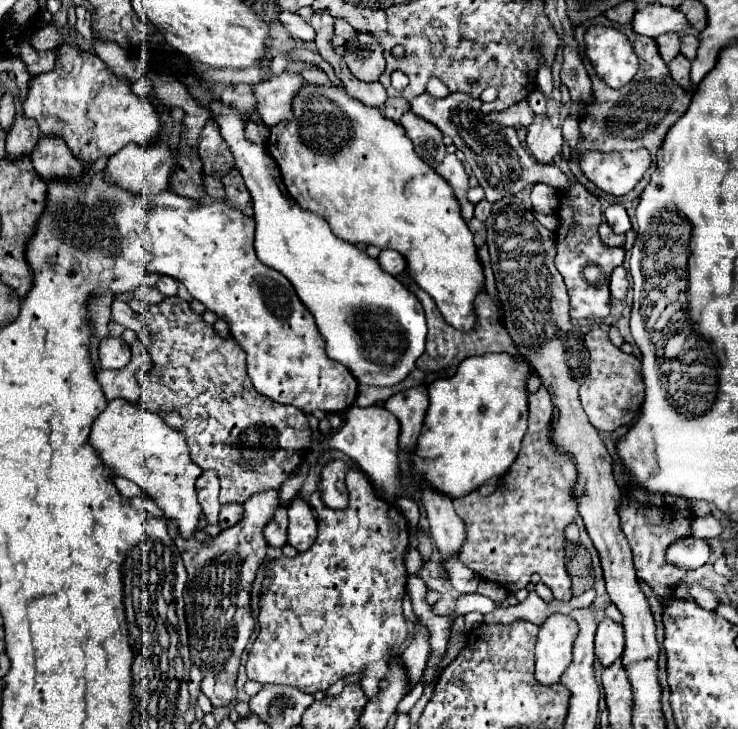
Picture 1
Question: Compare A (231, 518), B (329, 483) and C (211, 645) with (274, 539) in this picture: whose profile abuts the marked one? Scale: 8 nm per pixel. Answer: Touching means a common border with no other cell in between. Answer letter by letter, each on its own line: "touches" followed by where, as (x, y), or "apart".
A: apart
B: apart
C: touches (265, 526)

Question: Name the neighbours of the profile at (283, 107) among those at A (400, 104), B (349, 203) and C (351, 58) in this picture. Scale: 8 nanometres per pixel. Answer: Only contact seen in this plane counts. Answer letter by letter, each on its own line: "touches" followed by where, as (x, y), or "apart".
A: apart
B: touches (290, 106)
C: apart

